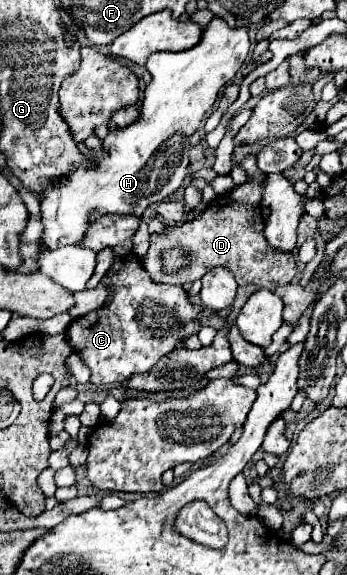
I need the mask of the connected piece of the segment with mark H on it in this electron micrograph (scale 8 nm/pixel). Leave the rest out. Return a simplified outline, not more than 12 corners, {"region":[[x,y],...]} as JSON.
{"region":[[213,18],[157,52],[139,118],[41,190],[17,272],[101,214],[143,216],[187,178],[189,136],[249,54]]}

